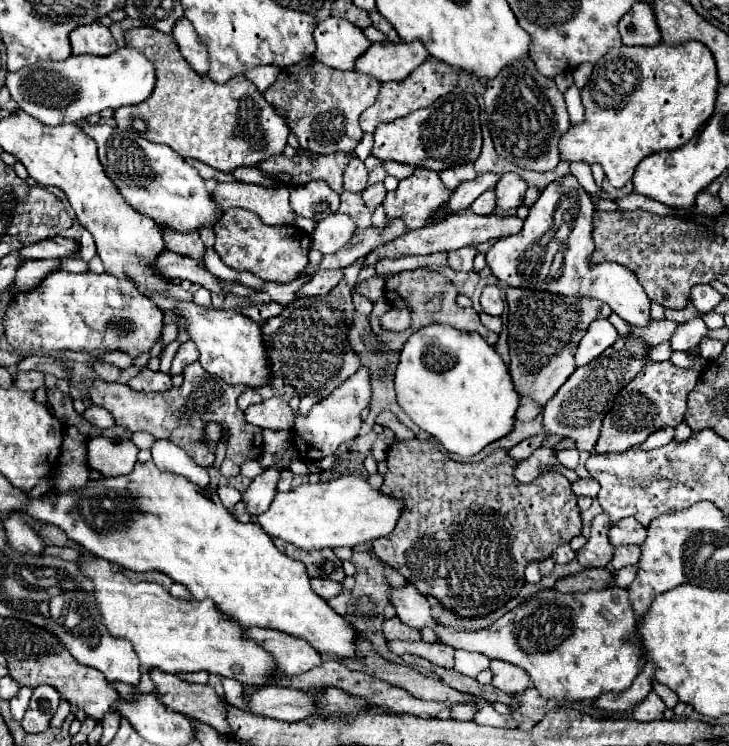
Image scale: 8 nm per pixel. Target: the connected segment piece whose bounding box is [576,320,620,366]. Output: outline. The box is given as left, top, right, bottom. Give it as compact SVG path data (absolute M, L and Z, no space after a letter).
M594 320L576 350L576 364L584 366L598 358L606 348L618 340L618 330L608 320Z

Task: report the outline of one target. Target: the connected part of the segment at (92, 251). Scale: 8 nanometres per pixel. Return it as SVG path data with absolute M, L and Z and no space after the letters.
M85 230L79 240L80 242L80 257L89 262L94 256L96 256L96 246L92 235Z

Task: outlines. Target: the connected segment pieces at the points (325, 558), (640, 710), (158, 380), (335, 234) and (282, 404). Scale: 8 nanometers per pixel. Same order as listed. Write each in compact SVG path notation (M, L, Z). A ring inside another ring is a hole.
M286 544L284 552L290 558L298 558L300 562L304 562L306 572L308 572L310 578L328 578L328 580L336 580L336 582L344 580L342 562L328 548L306 552L306 550L300 550L300 548L292 546L292 544Z
M650 692L634 710L632 718L646 722L646 720L662 720L664 718L664 702L656 696L656 692Z
M142 368L138 376L134 376L126 384L138 392L166 392L172 388L168 372L152 372L148 368Z
M330 214L316 224L316 230L312 232L312 248L322 254L334 254L344 248L344 242L352 236L352 228L356 228L356 224L346 214Z
M270 398L262 400L260 404L252 404L244 414L250 424L268 430L290 430L294 420L292 408L282 398Z

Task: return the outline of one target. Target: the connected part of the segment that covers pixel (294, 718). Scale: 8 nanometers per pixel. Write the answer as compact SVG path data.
M266 686L260 688L260 692L252 692L252 696L244 698L248 700L250 712L272 716L286 722L298 722L316 714L314 698L294 688Z

